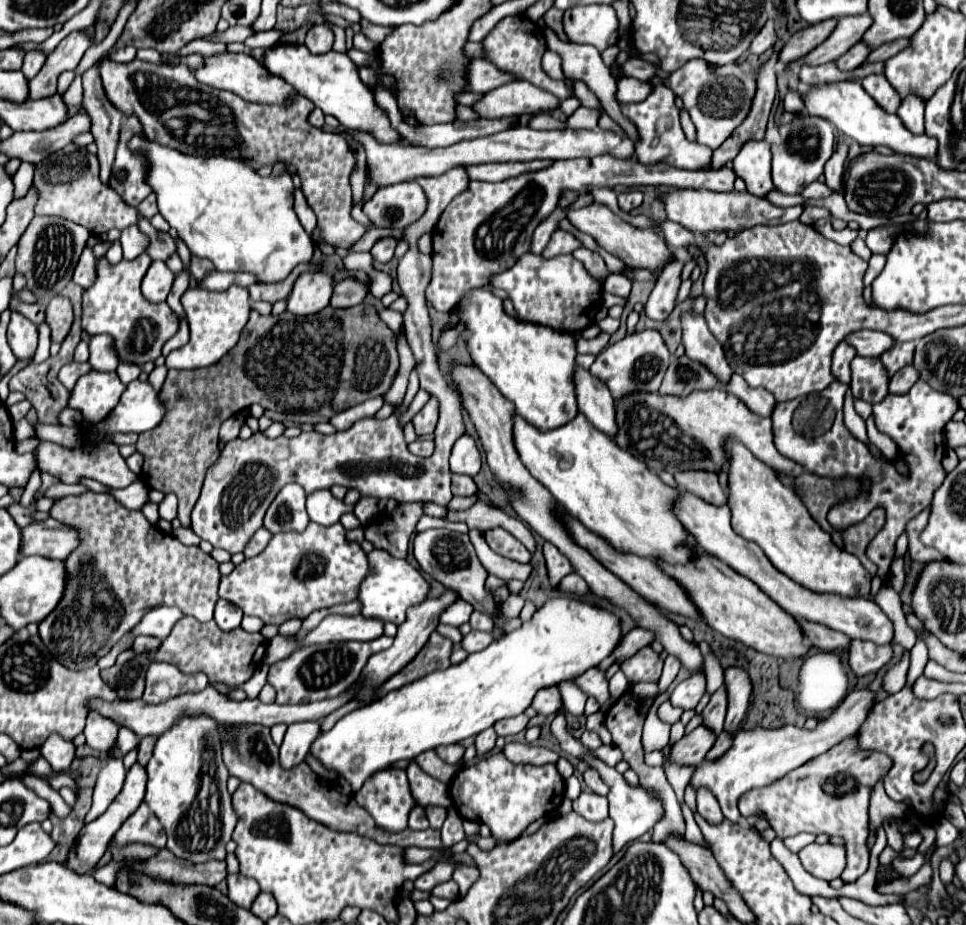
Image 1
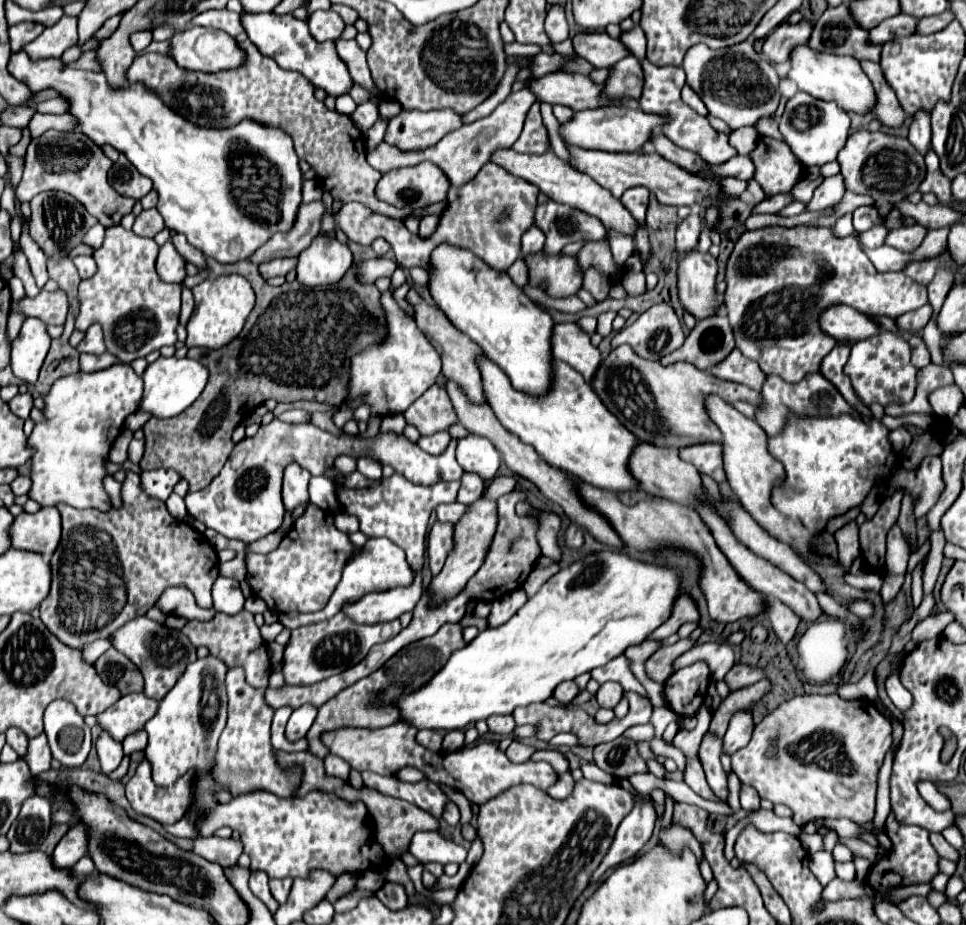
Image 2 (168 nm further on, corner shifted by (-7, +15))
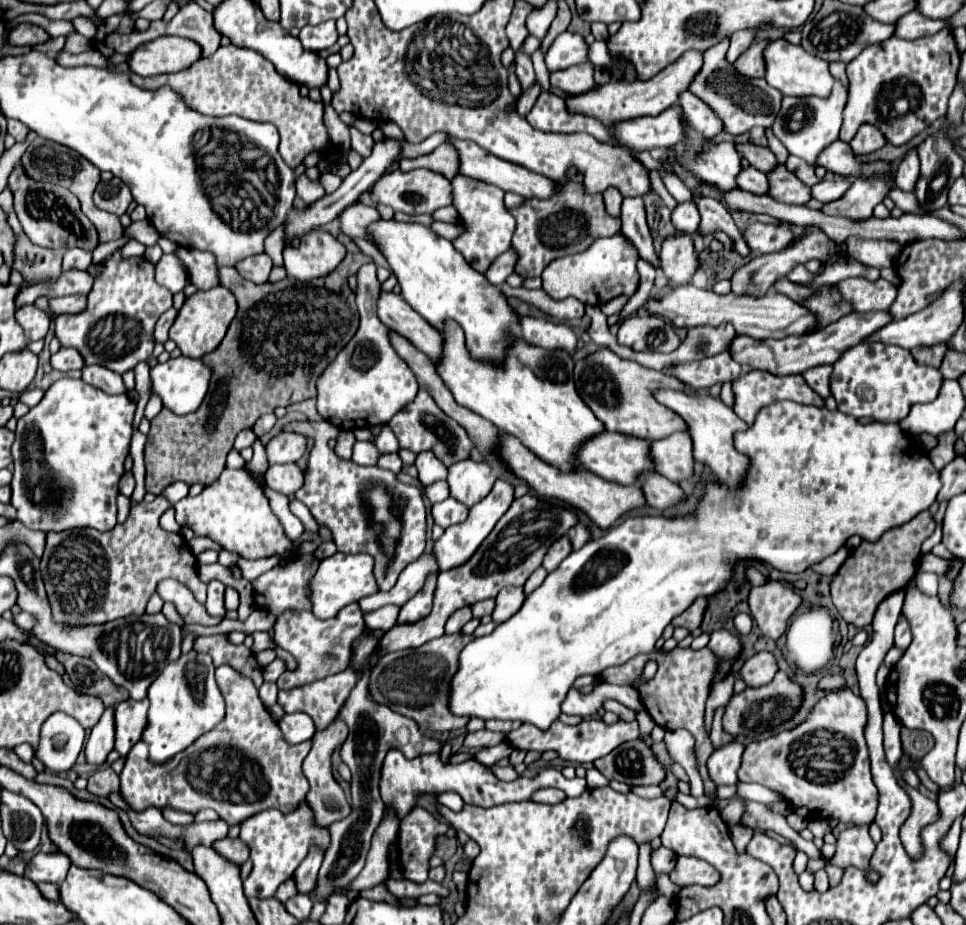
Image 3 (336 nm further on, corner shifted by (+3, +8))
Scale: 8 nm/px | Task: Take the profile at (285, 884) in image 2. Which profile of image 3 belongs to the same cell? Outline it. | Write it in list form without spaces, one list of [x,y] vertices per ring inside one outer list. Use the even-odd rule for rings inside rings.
[[[286,879],[286,883],[282,883],[278,887],[278,891],[274,893],[274,897],[280,901],[280,903],[286,903],[290,897],[296,895],[296,887],[294,887],[294,881],[292,879]]]

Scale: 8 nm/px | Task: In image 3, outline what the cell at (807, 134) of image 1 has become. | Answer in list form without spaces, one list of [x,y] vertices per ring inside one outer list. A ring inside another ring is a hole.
[[[836,81],[830,97],[784,97],[782,109],[776,115],[776,121],[772,125],[774,135],[784,143],[788,153],[804,159],[810,165],[816,165],[818,155],[838,139],[838,131],[842,125],[842,109],[846,105],[848,93],[842,87],[840,81]]]

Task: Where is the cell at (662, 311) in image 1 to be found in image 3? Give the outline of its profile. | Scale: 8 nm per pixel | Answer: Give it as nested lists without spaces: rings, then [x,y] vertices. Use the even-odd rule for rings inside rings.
[[[678,203],[678,207],[672,213],[672,223],[676,227],[676,233],[688,233],[692,235],[694,231],[698,231],[698,223],[700,223],[700,215],[694,203]]]

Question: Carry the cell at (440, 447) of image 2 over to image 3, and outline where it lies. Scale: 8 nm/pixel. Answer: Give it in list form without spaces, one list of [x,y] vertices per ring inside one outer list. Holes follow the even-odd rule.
[[[430,451],[418,453],[414,465],[418,469],[418,479],[424,485],[430,485],[430,483],[434,483],[438,479],[446,479],[446,473],[448,473],[446,465],[434,453],[430,453]]]

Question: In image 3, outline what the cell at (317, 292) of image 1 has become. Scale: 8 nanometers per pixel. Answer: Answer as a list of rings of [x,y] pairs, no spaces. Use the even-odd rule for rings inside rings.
[[[312,229],[300,239],[298,247],[284,249],[284,267],[288,277],[298,281],[330,275],[346,257],[346,247],[322,229]]]

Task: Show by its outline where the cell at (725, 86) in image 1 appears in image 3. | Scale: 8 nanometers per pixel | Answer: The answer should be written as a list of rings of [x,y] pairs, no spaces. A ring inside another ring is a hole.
[[[724,39],[704,53],[702,69],[692,79],[688,91],[692,95],[698,95],[698,99],[702,99],[720,117],[720,121],[724,123],[724,131],[730,135],[742,135],[756,125],[772,127],[782,95],[774,87],[770,87],[766,79],[746,79],[744,75],[738,75],[738,71],[734,71],[734,67],[726,63],[728,45],[728,39]]]

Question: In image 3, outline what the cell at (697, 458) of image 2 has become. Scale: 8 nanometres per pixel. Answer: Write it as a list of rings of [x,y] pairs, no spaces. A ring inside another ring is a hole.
[[[674,433],[666,439],[652,441],[650,453],[656,461],[656,471],[674,483],[694,475],[694,447],[686,433]]]

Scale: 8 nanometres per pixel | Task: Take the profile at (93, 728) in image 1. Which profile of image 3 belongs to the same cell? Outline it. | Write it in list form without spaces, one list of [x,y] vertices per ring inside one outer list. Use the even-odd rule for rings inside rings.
[[[128,699],[114,705],[114,749],[118,749],[122,757],[126,757],[130,747],[140,741],[142,729],[146,725],[146,713],[148,699]]]

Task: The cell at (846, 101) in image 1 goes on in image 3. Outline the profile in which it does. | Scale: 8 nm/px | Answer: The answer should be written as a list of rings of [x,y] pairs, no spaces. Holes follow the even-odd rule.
[[[776,39],[766,47],[764,59],[766,59],[766,81],[774,89],[778,89],[782,95],[792,95],[792,97],[814,95],[814,97],[824,99],[826,95],[830,95],[830,87],[834,87],[836,79],[830,75],[828,63],[806,53],[800,45],[792,45],[784,39]]]

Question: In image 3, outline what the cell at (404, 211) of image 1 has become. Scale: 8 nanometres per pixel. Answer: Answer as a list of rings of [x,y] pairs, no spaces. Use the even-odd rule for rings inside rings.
[[[398,169],[384,173],[372,187],[372,197],[378,203],[384,203],[392,207],[394,211],[402,211],[408,215],[416,213],[432,213],[438,207],[450,205],[452,203],[452,193],[450,193],[450,181],[442,177],[440,173],[434,173],[430,169],[412,169],[408,173],[402,173]]]

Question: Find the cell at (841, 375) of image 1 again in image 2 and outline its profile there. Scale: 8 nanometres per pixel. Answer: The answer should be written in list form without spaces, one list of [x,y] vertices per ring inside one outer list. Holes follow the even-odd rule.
[[[842,344],[834,346],[832,352],[824,356],[824,360],[820,362],[820,374],[838,388],[838,392],[844,396],[848,404],[860,404],[860,400],[852,396],[852,384],[848,384],[848,376],[844,376],[842,372],[848,360],[848,352],[850,352],[850,346],[842,346]]]

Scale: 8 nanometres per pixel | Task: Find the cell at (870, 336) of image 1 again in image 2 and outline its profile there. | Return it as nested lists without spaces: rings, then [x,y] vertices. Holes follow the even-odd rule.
[[[834,304],[824,308],[824,312],[818,318],[820,330],[836,340],[864,340],[868,336],[874,336],[878,332],[878,326],[862,312],[856,312],[854,308],[846,304]]]

